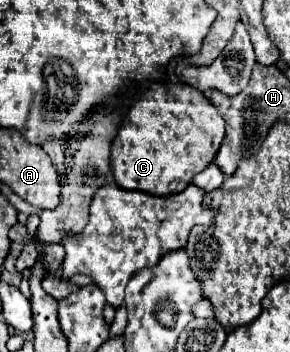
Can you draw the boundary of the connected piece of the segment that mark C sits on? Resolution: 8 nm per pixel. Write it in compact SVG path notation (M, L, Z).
M158 82L158 84L150 86L142 94L142 98L130 108L122 128L118 130L116 138L112 140L112 148L110 148L112 174L118 182L118 186L124 190L140 190L140 192L146 192L152 196L178 194L192 182L196 172L202 172L204 168L208 168L214 162L218 148L224 140L224 126L226 126L224 120L218 116L216 108L212 106L212 102L206 96L200 96L200 92L196 92L194 88L188 88L188 86Z

